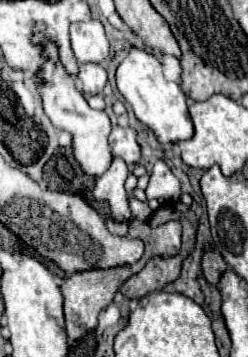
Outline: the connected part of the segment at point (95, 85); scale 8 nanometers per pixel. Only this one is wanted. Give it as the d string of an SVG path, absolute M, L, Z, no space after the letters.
M80 64L78 80L82 82L84 92L88 94L100 94L102 88L108 82L108 74L100 64Z

